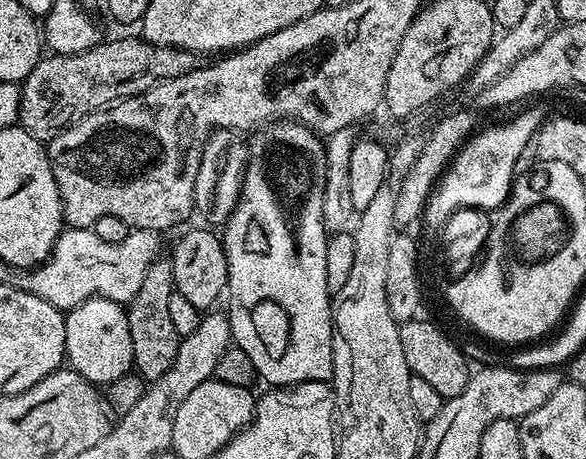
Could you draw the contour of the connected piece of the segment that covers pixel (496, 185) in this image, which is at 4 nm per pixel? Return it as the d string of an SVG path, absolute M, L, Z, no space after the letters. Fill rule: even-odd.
M542 101L529 104L526 108L528 107L529 109L520 112L512 123L479 130L457 150L424 209L422 226L424 225L428 238L436 239L451 215L460 208L476 207L494 211L507 201L516 177L516 165L526 145L531 144L535 133L550 113Z

